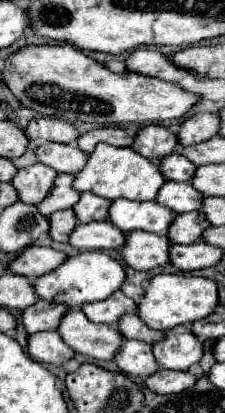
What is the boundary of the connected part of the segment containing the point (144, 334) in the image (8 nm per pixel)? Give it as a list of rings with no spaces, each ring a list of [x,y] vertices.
[[[124,314],[116,328],[120,330],[120,334],[126,338],[126,340],[142,340],[146,344],[156,344],[164,338],[164,332],[156,332],[156,330],[150,330],[148,326],[144,326],[144,322],[140,322],[140,318],[136,314]]]

